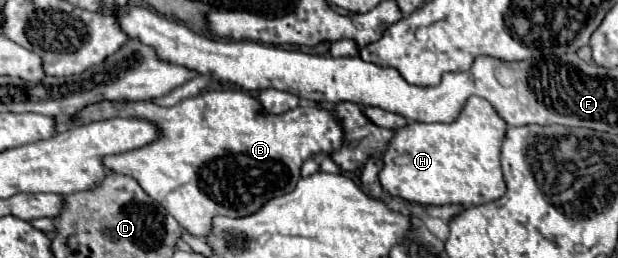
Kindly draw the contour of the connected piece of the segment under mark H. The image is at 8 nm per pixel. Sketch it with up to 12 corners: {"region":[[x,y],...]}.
{"region":[[481,97],[395,133],[383,191],[419,205],[505,195],[507,123]]}

